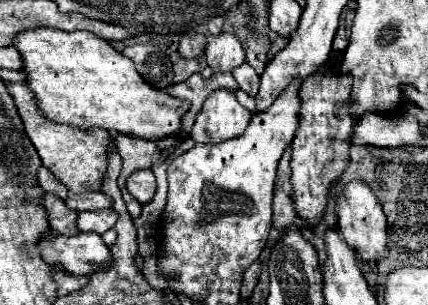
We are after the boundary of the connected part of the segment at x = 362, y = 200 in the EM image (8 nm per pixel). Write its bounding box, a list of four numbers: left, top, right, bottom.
[336,180,388,260]

